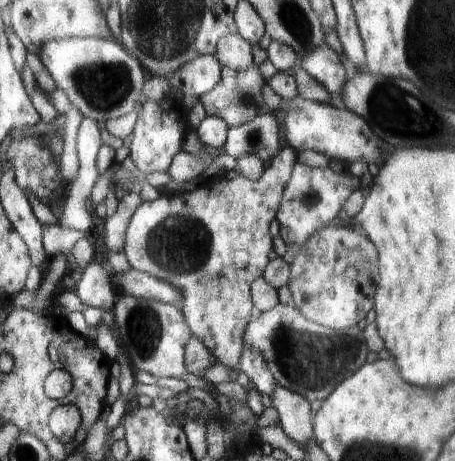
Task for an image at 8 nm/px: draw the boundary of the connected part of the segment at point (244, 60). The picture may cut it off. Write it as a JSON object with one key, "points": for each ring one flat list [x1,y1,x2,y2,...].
{"points":[[238,32,225,35,216,44,216,53,219,64,230,69,248,69,254,61,250,52,250,45]]}

